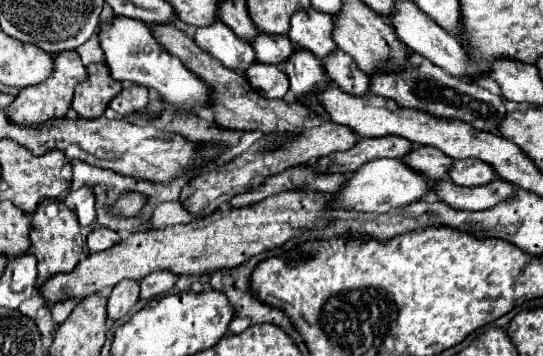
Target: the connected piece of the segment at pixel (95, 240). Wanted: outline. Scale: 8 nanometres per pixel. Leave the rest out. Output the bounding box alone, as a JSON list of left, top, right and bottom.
[86,228,120,252]

